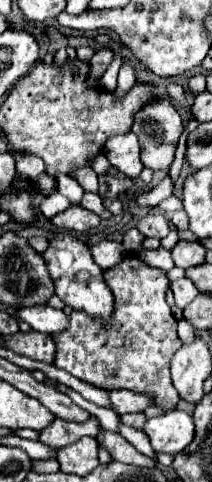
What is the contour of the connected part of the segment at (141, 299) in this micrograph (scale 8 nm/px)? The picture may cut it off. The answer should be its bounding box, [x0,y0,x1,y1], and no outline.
[51,252,181,408]

